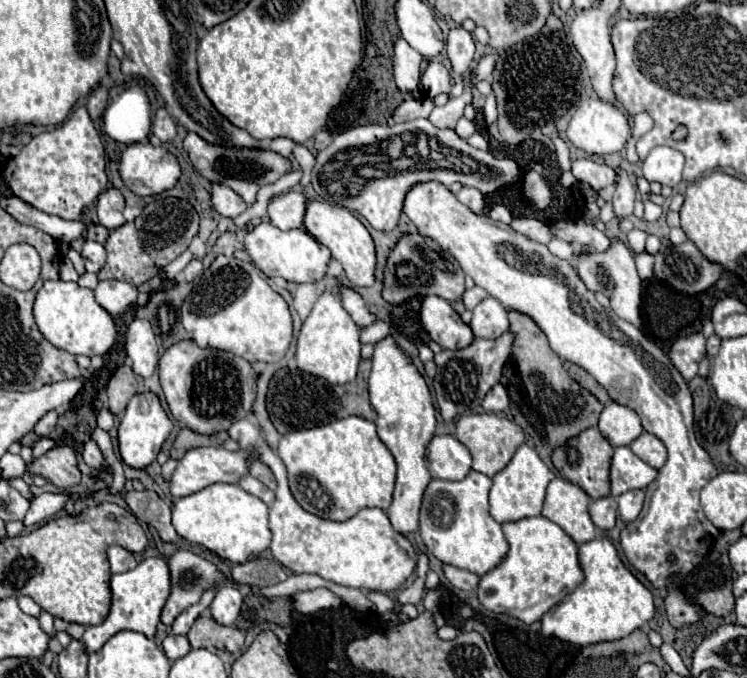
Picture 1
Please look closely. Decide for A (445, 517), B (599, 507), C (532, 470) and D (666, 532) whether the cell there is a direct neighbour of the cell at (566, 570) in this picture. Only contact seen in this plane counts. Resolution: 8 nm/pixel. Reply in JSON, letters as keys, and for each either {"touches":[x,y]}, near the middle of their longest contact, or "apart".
{"A":{"touches":[506,553]},"B":"apart","C":{"touches":[521,518]},"D":"apart"}

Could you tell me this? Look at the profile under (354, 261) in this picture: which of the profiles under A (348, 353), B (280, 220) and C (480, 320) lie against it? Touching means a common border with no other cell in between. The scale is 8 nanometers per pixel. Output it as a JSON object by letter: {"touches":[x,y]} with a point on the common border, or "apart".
{"A":"apart","B":{"touches":[304,212]},"C":"apart"}

